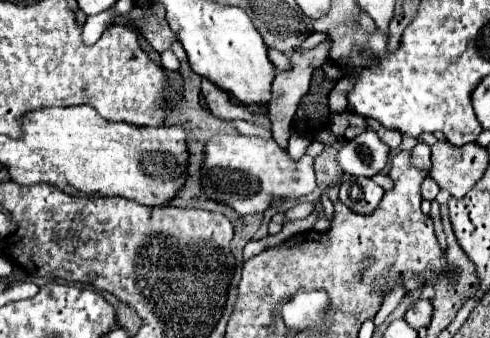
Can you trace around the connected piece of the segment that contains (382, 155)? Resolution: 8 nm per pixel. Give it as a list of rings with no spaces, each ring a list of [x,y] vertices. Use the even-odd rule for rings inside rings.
[[[367,128],[355,140],[345,140],[345,146],[341,148],[337,160],[347,174],[375,176],[389,162],[389,148],[371,128]]]

